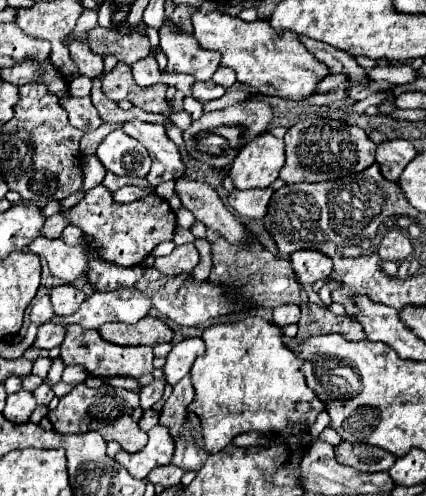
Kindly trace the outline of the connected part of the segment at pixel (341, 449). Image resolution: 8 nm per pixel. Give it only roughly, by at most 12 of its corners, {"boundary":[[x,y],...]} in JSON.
{"boundary":[[340,442],[336,460],[358,472],[390,470],[396,456],[368,446]]}

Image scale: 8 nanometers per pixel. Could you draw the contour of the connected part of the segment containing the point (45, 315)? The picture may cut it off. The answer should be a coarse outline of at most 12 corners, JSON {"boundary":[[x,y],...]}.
{"boundary":[[42,296],[30,310],[34,324],[54,316],[48,296]]}

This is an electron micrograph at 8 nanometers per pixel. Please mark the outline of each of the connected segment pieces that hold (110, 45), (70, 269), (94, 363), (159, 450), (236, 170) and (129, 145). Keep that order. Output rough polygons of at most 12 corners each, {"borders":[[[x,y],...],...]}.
{"borders":[[[96,26],[92,52],[134,64],[150,54],[148,38],[128,26]],[[38,236],[30,252],[44,258],[50,274],[72,284],[86,276],[82,248]],[[68,326],[60,358],[90,376],[150,374],[152,348]],[[168,428],[148,430],[148,444],[138,454],[120,450],[114,460],[134,478],[144,480],[156,466],[172,460]],[[262,132],[232,162],[238,190],[270,186],[284,142]],[[122,130],[102,140],[96,156],[116,176],[144,178],[146,148]]]}

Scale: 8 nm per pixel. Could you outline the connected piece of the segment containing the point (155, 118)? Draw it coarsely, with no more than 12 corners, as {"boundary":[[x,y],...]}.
{"boundary":[[99,77],[92,78],[90,98],[105,123],[134,119],[166,126],[162,114],[132,106],[121,109],[102,92]]}

